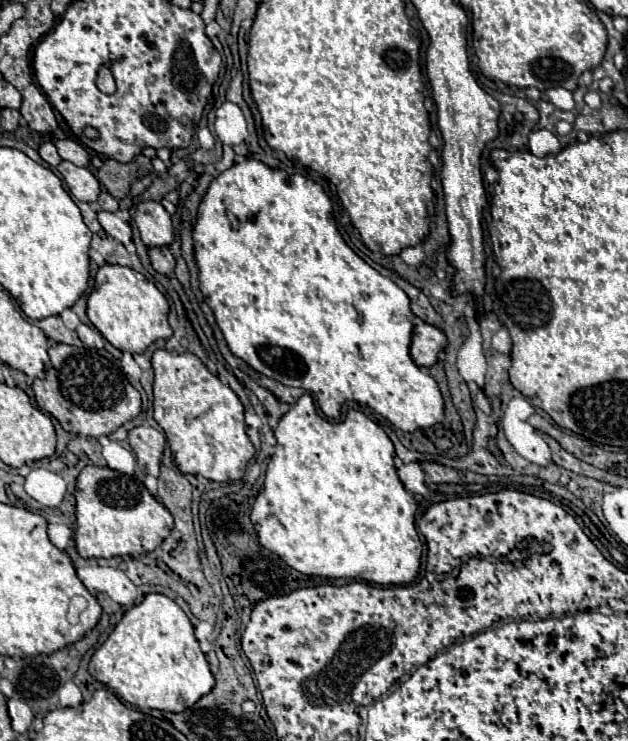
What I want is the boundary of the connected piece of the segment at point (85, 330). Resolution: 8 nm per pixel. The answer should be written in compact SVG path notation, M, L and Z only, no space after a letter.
M80 324L80 326L76 328L76 334L78 334L78 338L82 340L84 346L104 348L104 338L102 338L102 334L100 334L96 328L90 328L90 326L86 326L86 324Z

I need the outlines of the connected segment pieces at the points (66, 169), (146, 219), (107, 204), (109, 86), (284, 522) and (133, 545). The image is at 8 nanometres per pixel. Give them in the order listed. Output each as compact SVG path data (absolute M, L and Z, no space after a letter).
M62 160L56 166L56 170L64 178L72 196L76 196L82 202L96 202L96 196L100 192L100 182L96 180L96 176L88 168L74 166L72 162Z
M138 202L134 222L146 246L168 246L172 242L172 220L160 202Z
M106 190L100 192L100 196L98 196L98 206L100 206L102 210L108 210L108 212L116 212L116 210L118 210L118 202L116 202L116 198L110 196Z
M103 65L99 69L96 84L100 91L104 92L105 94L112 94L115 92L116 84L112 73L107 66Z
M308 394L300 396L298 402L280 418L276 430L276 446L274 446L274 454L268 462L266 468L266 480L262 490L258 492L252 512L250 512L250 520L258 532L260 544L264 548L268 548L270 552L278 554L290 568L302 572L302 574L310 574L310 576L320 576L320 578L354 578L354 580L366 580L366 582L374 582L380 586L398 586L398 584L410 584L418 572L420 572L420 556L422 556L422 542L420 536L416 532L416 500L408 494L408 490L402 486L398 474L396 474L396 466L394 466L394 446L390 442L390 438L386 436L386 432L374 424L364 412L360 410L348 410L344 420L332 422L322 418L314 404L312 398Z
M86 466L76 478L76 532L74 542L82 558L112 558L144 554L162 544L172 532L174 518L136 478L108 466Z

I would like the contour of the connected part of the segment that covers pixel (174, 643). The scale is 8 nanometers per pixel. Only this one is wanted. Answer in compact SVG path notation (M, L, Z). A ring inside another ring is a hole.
M146 594L140 604L132 606L116 624L106 642L94 652L88 670L98 682L112 688L122 698L122 702L138 710L154 708L164 712L184 712L202 696L206 696L216 684L200 642L194 636L192 622L184 614L184 610L164 594Z

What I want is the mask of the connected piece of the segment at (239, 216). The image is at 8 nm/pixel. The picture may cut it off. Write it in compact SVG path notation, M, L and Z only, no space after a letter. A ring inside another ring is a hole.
M244 160L240 164L234 164L220 176L216 176L210 186L206 196L202 198L196 214L196 224L192 228L192 240L194 240L194 258L198 264L198 278L200 278L200 290L204 294L206 304L212 308L214 318L228 342L228 348L234 356L242 358L248 366L252 366L256 372L266 374L284 386L298 386L304 390L314 392L318 398L320 410L328 418L338 418L340 408L346 400L354 400L360 404L368 404L374 412L382 414L388 422L392 422L396 428L404 432L414 432L418 428L430 428L436 422L444 418L444 400L438 390L438 384L432 380L430 374L422 372L410 358L408 346L410 346L410 336L412 336L412 312L410 312L410 300L400 290L390 278L382 276L376 272L372 266L368 266L360 256L354 254L352 248L342 240L336 220L332 216L332 202L324 194L322 186L316 184L310 178L304 178L300 174L286 174L284 170L270 168L260 160Z

